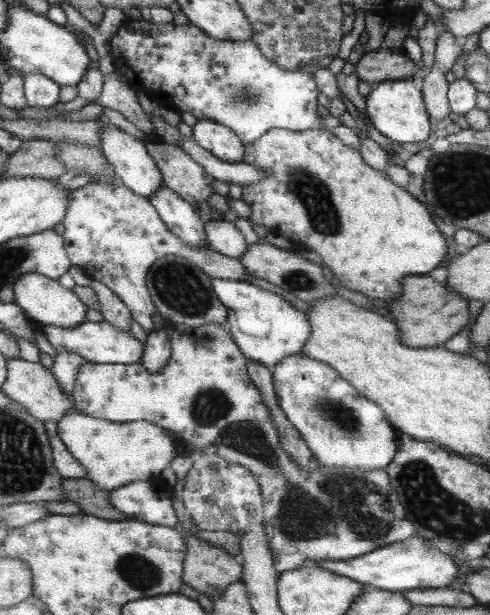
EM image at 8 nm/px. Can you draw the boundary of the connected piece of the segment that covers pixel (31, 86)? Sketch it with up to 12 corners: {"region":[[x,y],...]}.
{"region":[[27,74],[29,107],[59,103],[61,85],[43,74]]}

